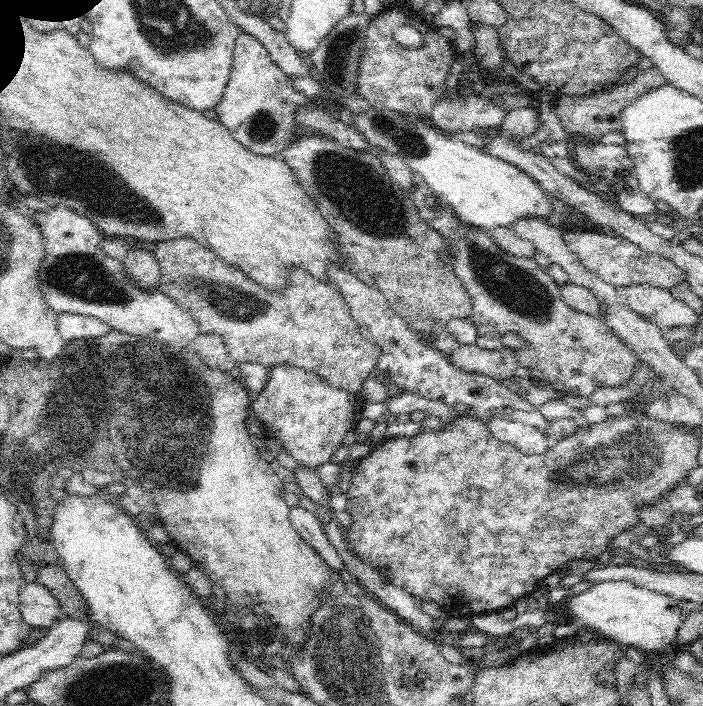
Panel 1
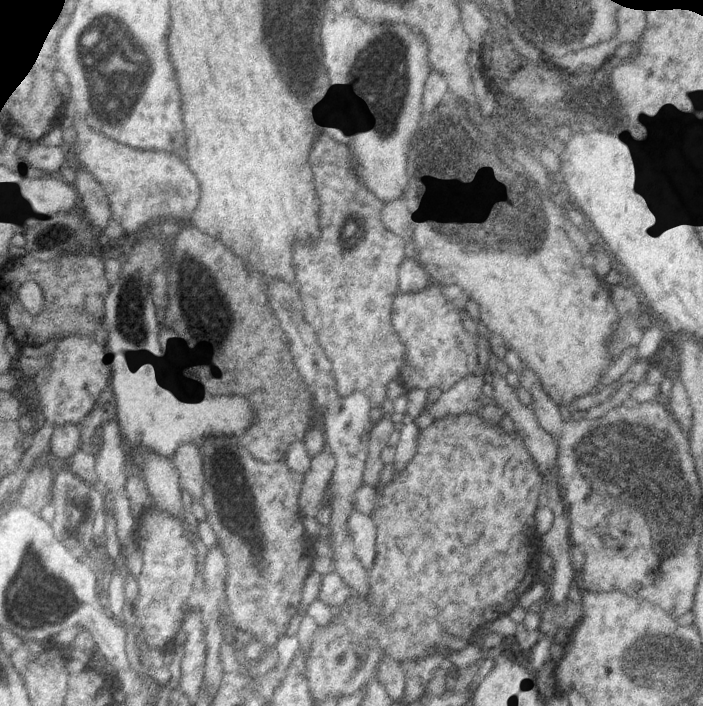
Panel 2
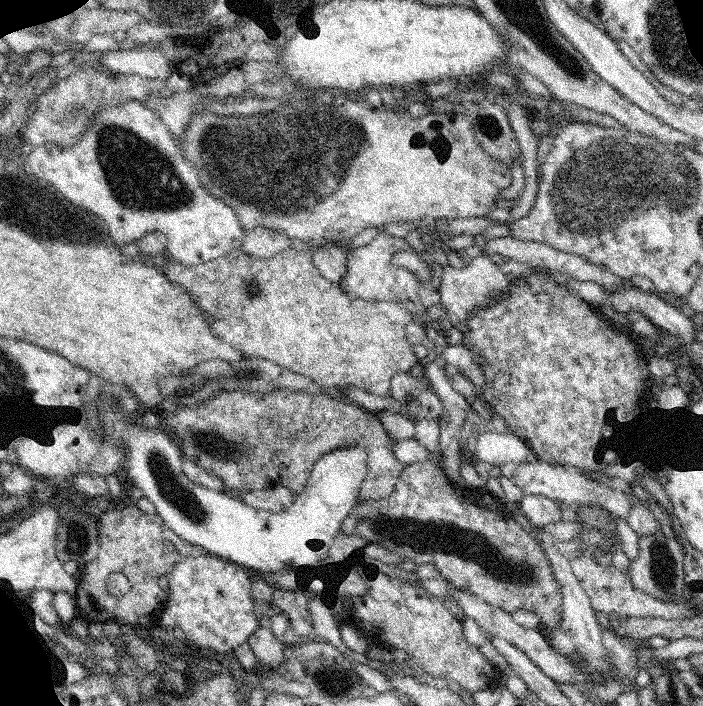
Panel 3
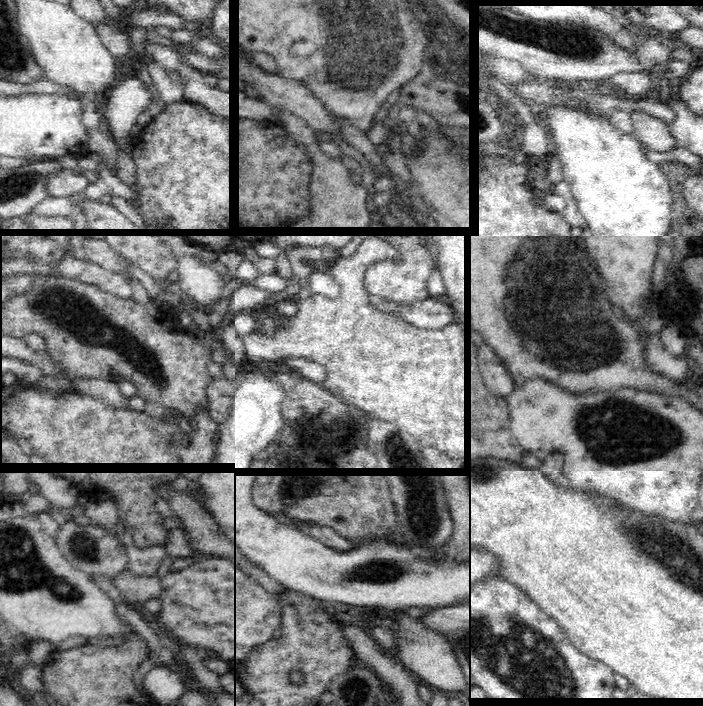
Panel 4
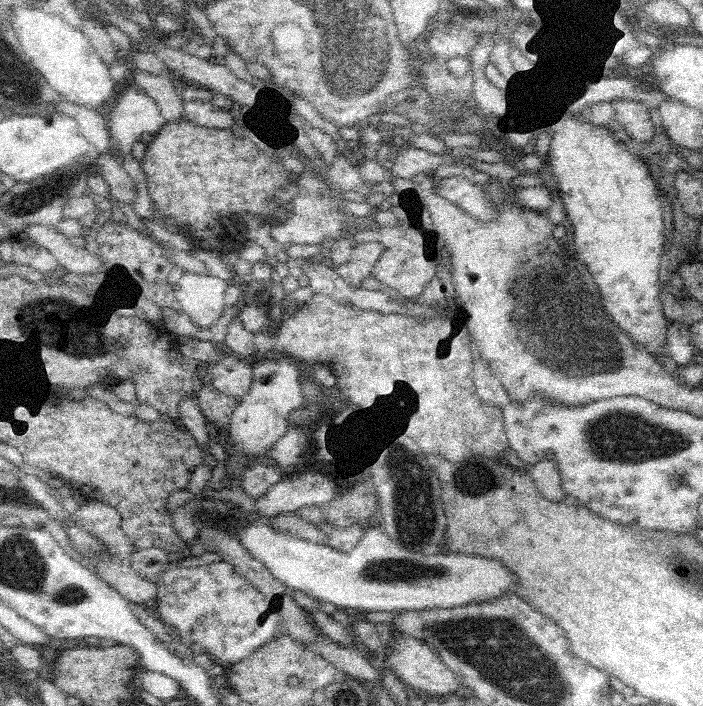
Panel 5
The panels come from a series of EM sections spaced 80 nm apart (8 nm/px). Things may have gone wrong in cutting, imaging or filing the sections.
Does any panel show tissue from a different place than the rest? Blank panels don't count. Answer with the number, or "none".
none

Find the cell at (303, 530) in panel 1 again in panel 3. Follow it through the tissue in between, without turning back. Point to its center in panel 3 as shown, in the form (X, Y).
(628, 203)

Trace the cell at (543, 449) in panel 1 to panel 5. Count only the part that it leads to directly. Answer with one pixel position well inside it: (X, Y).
(203, 297)

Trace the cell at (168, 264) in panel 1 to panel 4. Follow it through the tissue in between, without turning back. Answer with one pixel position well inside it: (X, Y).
(423, 381)

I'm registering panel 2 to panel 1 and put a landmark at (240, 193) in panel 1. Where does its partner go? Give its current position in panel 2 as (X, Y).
(248, 189)

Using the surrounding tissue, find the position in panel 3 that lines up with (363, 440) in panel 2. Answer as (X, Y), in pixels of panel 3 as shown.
(429, 393)

